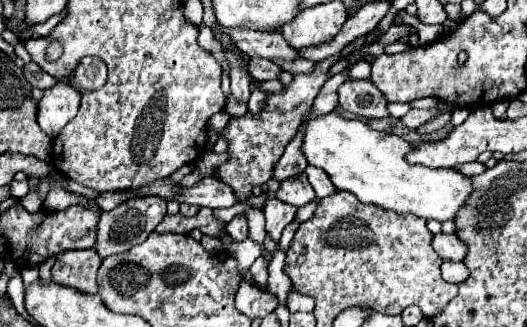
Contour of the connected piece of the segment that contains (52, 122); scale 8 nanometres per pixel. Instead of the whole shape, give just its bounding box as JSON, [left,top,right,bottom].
[37,84,81,138]

